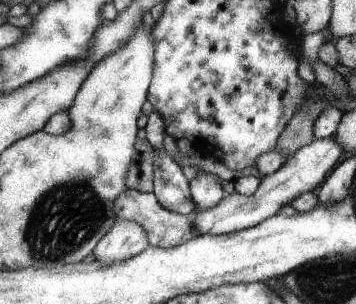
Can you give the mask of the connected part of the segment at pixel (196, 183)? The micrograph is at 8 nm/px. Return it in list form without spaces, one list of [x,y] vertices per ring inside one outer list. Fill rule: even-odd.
[[[199,170],[199,174],[198,177],[189,181],[191,196],[195,203],[194,213],[214,207],[226,196],[226,192],[218,181],[219,178],[210,172],[201,170]]]

